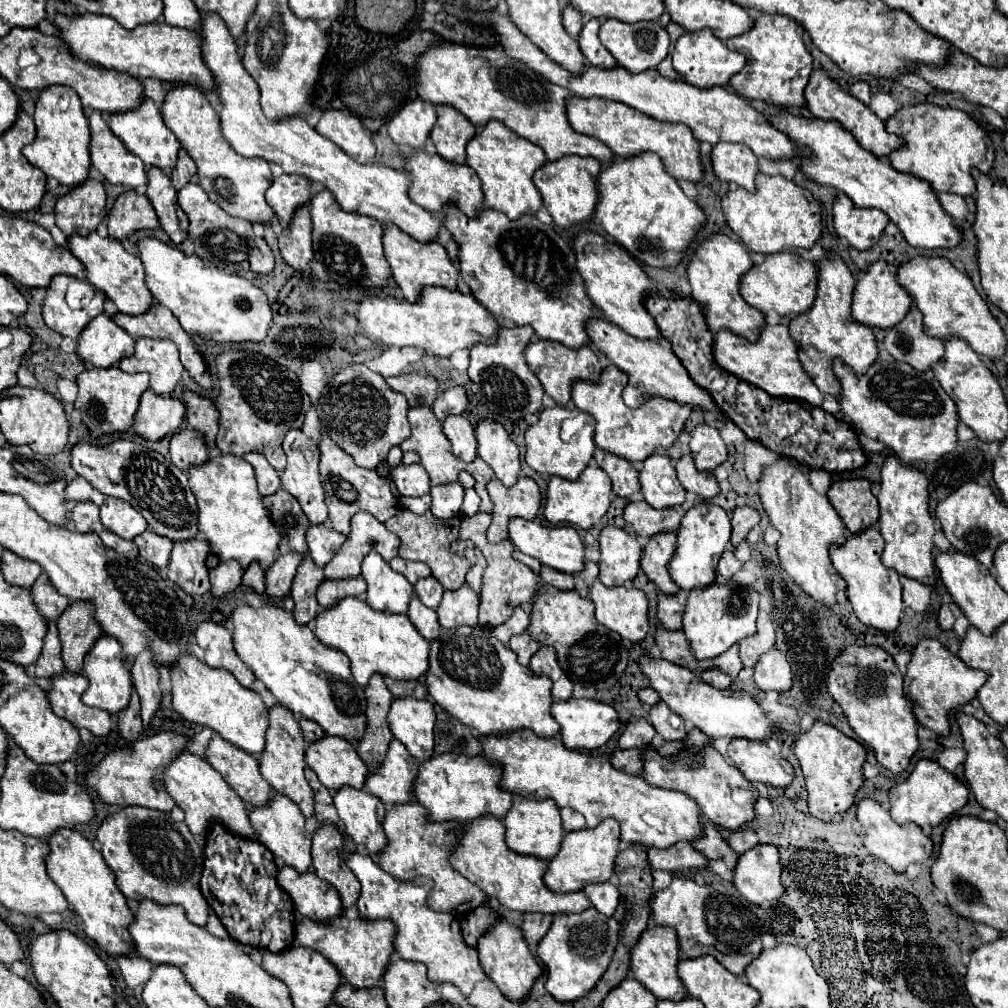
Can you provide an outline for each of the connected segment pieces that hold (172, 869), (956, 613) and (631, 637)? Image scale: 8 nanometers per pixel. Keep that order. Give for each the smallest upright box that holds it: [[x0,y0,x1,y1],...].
[[96,807,208,925],[938,603,960,631],[590,581,648,643]]

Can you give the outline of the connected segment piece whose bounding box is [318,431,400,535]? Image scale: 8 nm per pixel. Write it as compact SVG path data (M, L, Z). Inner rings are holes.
M322 431L318 449L320 449L320 477L326 485L324 493L326 493L330 523L338 533L348 535L350 517L358 511L368 511L378 521L388 521L398 511L400 505L398 505L398 499L392 493L392 485L390 485L388 477L380 477L376 469L358 467L352 461L352 457L348 457L348 453L344 453L344 449L340 449L332 439L328 439L326 431Z

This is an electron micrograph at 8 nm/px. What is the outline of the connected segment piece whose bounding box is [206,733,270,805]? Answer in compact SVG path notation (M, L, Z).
M214 733L206 747L206 759L244 803L264 805L270 801L270 785L260 775L258 759L254 755Z

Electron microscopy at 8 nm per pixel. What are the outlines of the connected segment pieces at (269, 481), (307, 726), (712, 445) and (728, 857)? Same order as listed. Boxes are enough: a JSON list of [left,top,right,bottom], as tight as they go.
[[244,451,280,497],[300,719,324,743],[690,425,728,471],[692,821,738,869]]

